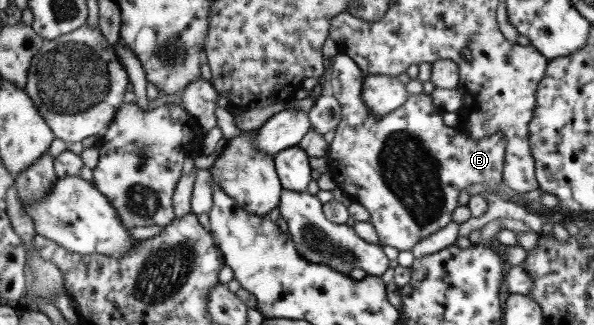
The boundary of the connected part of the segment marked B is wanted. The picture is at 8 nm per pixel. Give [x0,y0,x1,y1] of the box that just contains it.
[328,52,505,251]

